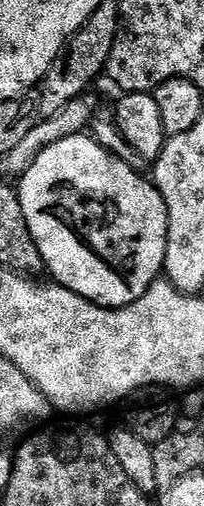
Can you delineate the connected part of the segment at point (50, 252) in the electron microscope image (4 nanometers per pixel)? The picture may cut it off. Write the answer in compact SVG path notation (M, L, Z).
M82 135L59 139L59 143L51 143L51 147L47 147L47 151L38 155L35 161L31 163L31 167L27 167L27 171L20 177L19 184L16 186L17 198L21 200L29 234L33 236L34 243L39 247L39 255L45 260L48 276L53 276L50 278L56 284L75 291L75 295L83 295L83 299L96 305L102 305L104 309L122 309L135 303L135 299L143 296L152 287L153 282L162 276L165 267L167 203L163 203L163 195L159 195L159 191L152 180L148 176L140 177L137 172L138 170L134 166L121 161L115 154L107 152L100 143L93 140L92 136Z

